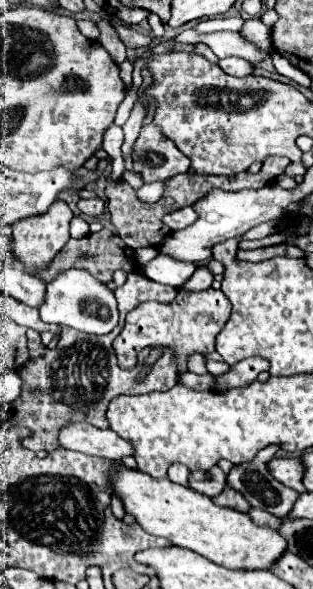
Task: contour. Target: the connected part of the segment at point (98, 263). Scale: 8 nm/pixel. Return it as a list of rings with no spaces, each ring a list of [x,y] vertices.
[[[103,228],[103,230],[99,230],[99,232],[91,232],[91,234],[87,234],[87,236],[83,236],[83,238],[71,238],[67,244],[65,244],[65,248],[51,260],[51,264],[49,264],[49,268],[43,268],[41,272],[37,272],[37,276],[41,278],[41,280],[45,280],[45,282],[51,282],[59,272],[65,272],[65,270],[69,270],[69,268],[83,268],[83,270],[87,270],[91,276],[95,276],[99,282],[103,282],[103,284],[109,284],[111,280],[113,280],[113,272],[115,270],[123,270],[123,272],[133,272],[135,270],[135,252],[113,232],[113,230],[109,230],[109,228]]]

